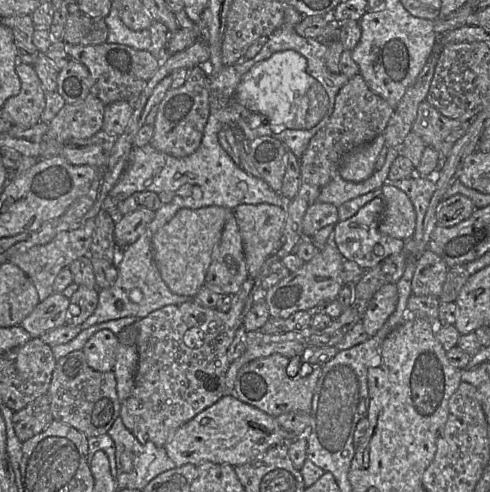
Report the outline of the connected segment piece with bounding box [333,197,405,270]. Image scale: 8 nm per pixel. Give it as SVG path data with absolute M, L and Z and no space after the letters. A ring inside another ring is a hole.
M376 197L361 207L354 216L334 225L334 239L339 251L345 259L355 262L364 270L373 268L388 256L400 252L404 247L404 240L380 232L379 222L383 210L384 199Z

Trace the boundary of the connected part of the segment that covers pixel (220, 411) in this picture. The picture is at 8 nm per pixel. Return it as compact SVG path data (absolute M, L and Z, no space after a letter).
M225 395L179 427L164 448L176 467L186 464L199 466L205 462L238 466L261 457L272 446L281 444L289 445L295 438L297 436L287 432L278 424L276 417L242 402L235 395Z

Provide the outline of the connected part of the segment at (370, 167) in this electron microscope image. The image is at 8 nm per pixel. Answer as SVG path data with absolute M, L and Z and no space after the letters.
M381 133L372 141L349 152L340 164L340 176L355 183L367 180L375 171L375 162L384 145L385 137Z

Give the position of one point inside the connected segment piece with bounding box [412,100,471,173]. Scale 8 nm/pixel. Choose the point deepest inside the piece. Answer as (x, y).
(438, 131)

